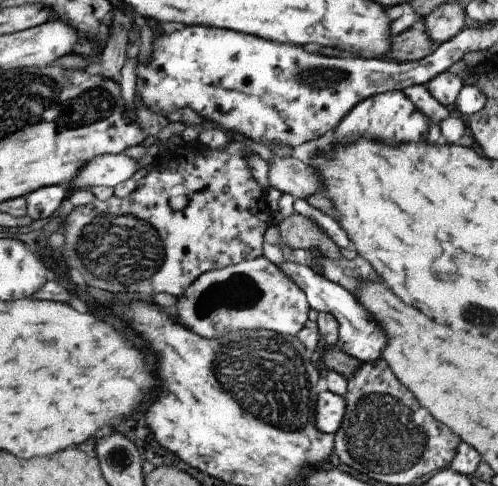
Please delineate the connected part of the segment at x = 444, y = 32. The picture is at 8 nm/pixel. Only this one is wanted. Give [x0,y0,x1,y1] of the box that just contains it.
[421,3,466,50]

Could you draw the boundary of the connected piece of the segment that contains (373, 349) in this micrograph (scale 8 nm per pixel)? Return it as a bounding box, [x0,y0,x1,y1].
[279,260,388,363]

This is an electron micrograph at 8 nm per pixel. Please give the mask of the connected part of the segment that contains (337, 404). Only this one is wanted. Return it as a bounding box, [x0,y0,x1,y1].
[316,390,345,433]

